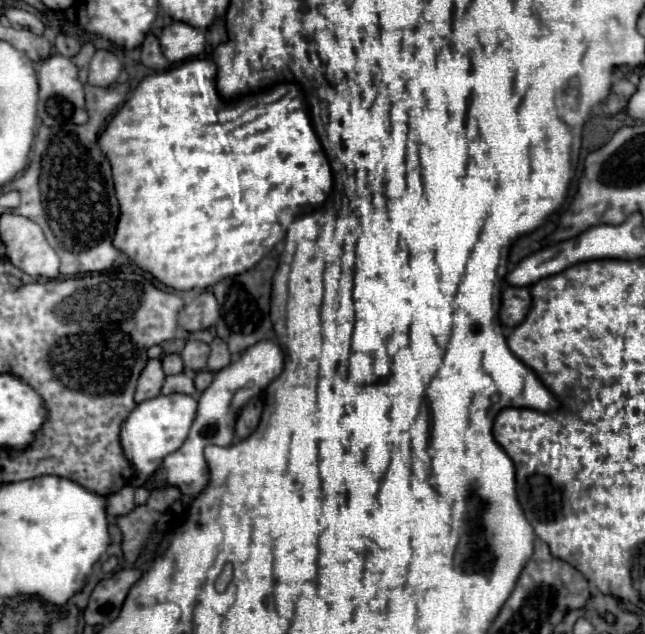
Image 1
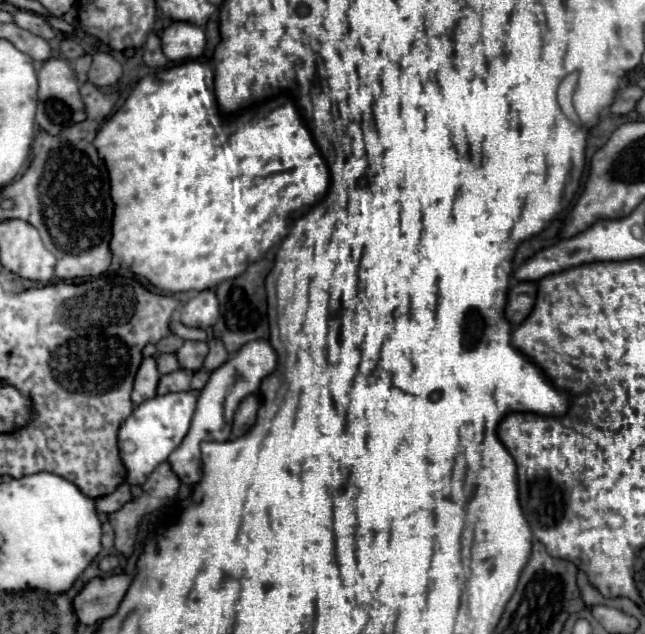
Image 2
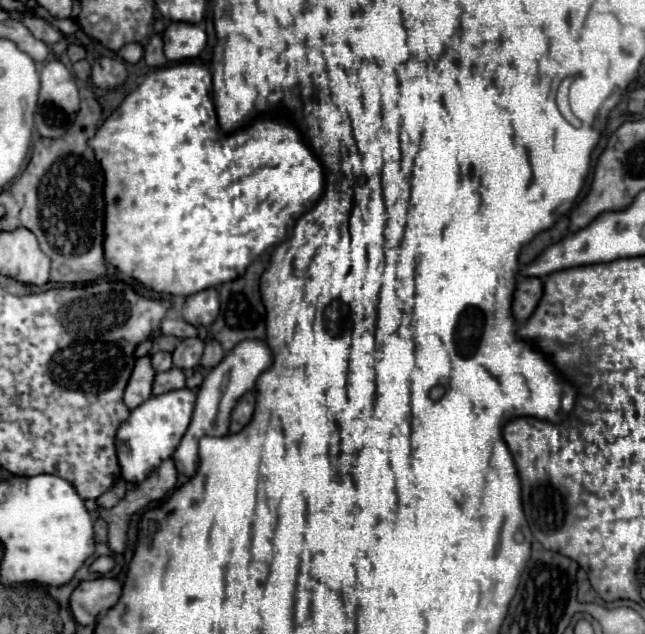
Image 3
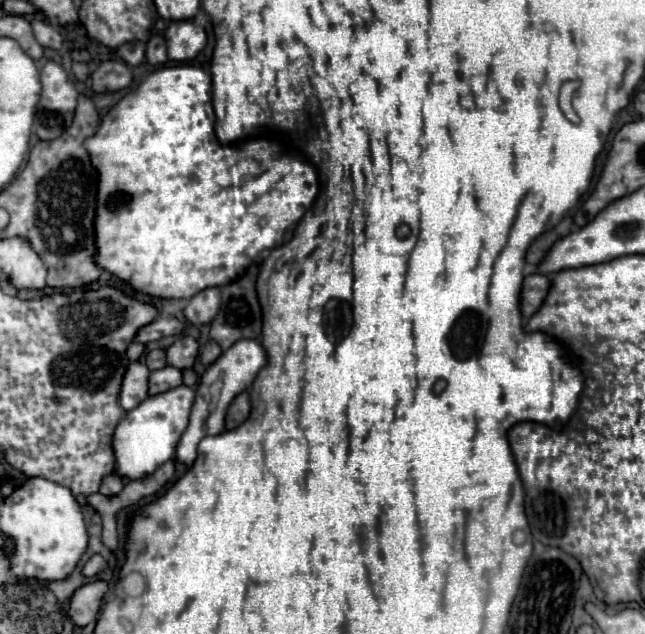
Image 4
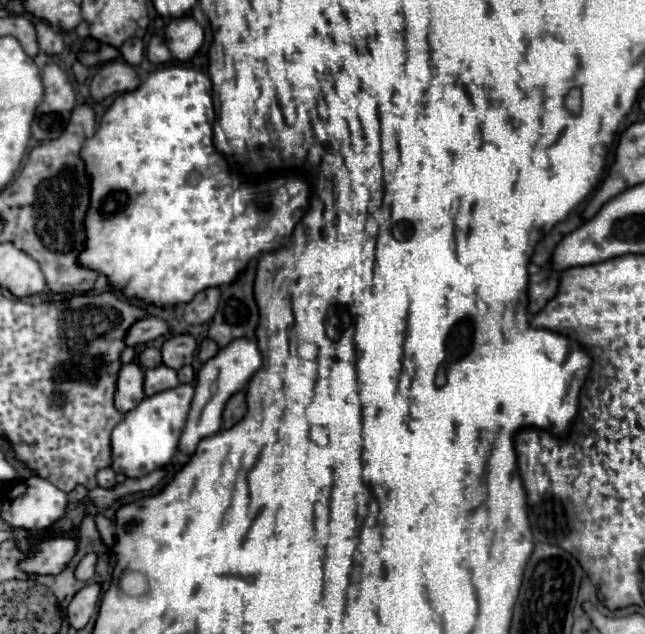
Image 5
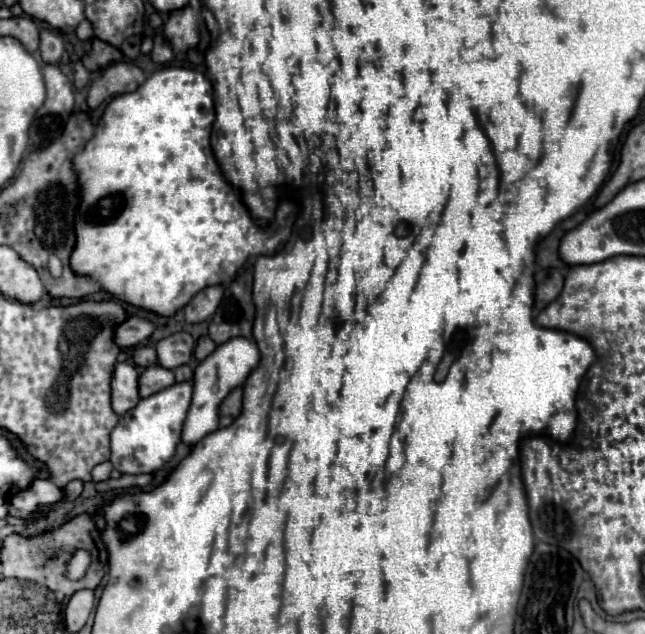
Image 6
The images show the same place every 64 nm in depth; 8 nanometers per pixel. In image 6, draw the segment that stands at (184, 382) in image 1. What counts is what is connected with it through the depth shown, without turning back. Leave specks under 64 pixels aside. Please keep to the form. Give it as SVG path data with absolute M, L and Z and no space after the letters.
M158 364L144 368L144 372L138 378L138 392L142 398L148 398L168 386L174 384L174 372L160 368Z

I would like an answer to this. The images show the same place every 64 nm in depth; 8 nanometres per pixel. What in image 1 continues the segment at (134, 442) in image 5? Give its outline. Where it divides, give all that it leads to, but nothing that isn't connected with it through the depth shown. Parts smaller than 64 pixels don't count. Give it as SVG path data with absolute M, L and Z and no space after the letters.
M160 394L152 400L144 400L132 410L128 420L122 424L120 432L124 456L128 456L128 462L132 464L132 468L136 468L138 484L134 484L132 480L132 486L142 486L148 480L148 476L152 476L152 472L160 466L164 456L180 448L180 444L188 436L194 414L196 414L196 400L194 396L188 394L170 394L170 396Z

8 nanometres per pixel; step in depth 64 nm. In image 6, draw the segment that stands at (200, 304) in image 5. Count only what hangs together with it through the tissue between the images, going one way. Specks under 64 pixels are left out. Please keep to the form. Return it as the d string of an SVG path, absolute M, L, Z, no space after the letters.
M208 286L208 288L200 290L200 292L188 302L188 306L184 308L184 318L186 318L186 322L196 324L196 322L208 320L208 318L216 312L220 300L222 300L222 286Z

